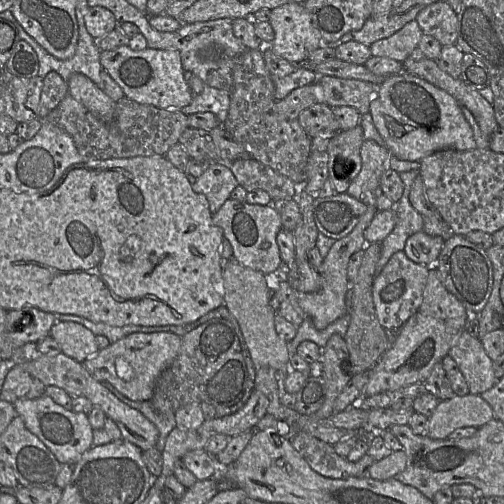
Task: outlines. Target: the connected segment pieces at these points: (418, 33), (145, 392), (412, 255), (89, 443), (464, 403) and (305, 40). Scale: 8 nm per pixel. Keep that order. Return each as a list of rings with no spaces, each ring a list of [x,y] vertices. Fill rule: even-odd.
[[[415,20],[408,22],[393,35],[372,43],[372,56],[387,57],[401,63],[418,47],[423,32]]]
[[[171,332],[132,333],[99,350],[82,364],[96,380],[110,383],[128,399],[148,401],[162,372],[179,355],[181,345],[182,338]]]
[[[419,231],[407,239],[404,252],[413,262],[431,266],[437,261],[444,242],[442,236],[431,236]]]
[[[45,394],[36,399],[18,399],[13,405],[26,428],[49,448],[61,464],[77,463],[93,446],[93,429],[87,414],[67,410]]]
[[[467,394],[439,401],[428,418],[425,435],[431,439],[445,440],[456,429],[480,428],[494,418],[492,407],[481,395]]]
[[[289,2],[271,9],[269,22],[274,30],[271,49],[293,64],[306,63],[309,55],[324,44],[303,3]]]

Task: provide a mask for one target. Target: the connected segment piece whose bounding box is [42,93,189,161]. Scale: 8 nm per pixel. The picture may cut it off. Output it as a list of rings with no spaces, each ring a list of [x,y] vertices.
[[[69,93],[42,120],[67,132],[86,161],[136,156],[165,156],[189,127],[188,115],[180,110],[157,108],[149,104],[138,103],[127,97],[123,97],[116,103],[113,120],[104,122]]]

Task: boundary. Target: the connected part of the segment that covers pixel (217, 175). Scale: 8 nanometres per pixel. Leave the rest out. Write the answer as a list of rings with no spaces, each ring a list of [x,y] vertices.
[[[213,162],[192,185],[194,192],[206,196],[212,214],[215,214],[226,200],[231,199],[231,192],[238,186],[238,181],[231,169],[222,162]]]

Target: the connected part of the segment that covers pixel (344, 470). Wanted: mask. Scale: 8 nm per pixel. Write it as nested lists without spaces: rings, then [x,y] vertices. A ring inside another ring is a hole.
[[[305,432],[294,435],[289,441],[310,467],[324,477],[333,479],[370,477],[370,467],[375,460],[369,454],[365,454],[356,462],[350,462],[336,454],[332,445]]]

